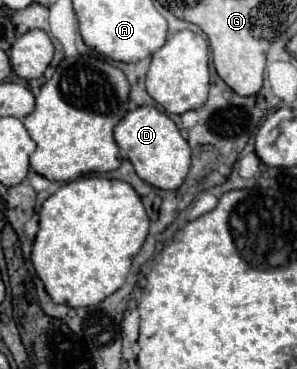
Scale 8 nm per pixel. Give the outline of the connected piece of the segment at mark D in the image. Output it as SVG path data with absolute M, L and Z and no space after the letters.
M140 106L132 112L128 112L120 124L114 128L114 140L120 146L122 152L126 152L126 158L134 164L136 174L162 190L176 190L184 182L188 170L190 170L190 156L192 150L188 142L182 138L178 126L174 124L168 114L160 112L154 106Z

